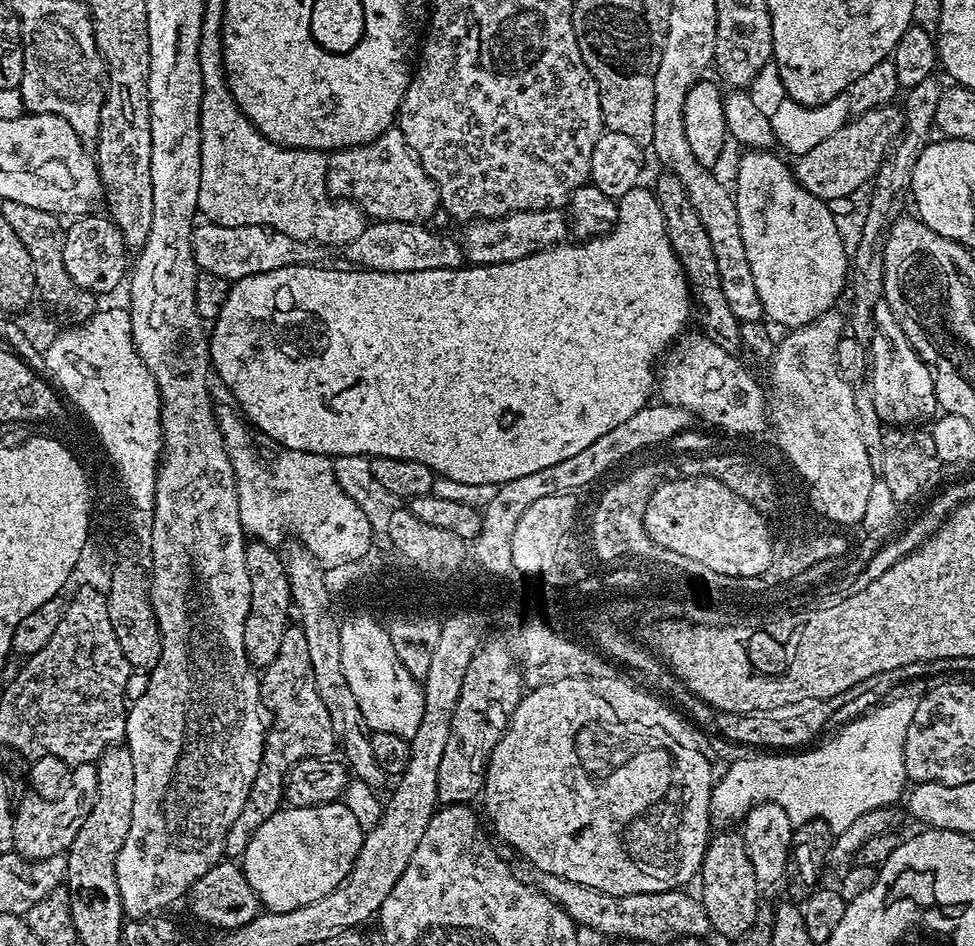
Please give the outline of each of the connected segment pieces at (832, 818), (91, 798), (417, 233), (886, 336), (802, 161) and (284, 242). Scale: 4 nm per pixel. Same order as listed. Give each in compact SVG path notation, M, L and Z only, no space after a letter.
M900 696L897 700L889 699L872 708L863 715L856 716L839 729L833 740L825 744L817 743L807 750L794 754L756 754L745 760L736 760L724 773L719 773L718 779L712 785L712 819L743 821L750 809L756 804L770 803L782 806L794 826L799 826L811 820L824 820L832 827L833 833L846 830L856 819L875 808L887 808L897 803L896 799L903 797L906 785L909 783L904 761L904 743L906 730L910 730L910 722L914 718L917 697Z
M95 763L78 764L69 771L64 791L53 800L43 800L35 794L24 796L14 808L12 818L12 847L23 860L41 860L65 855L78 834L78 826L90 814L98 794Z
M378 220L369 223L354 238L354 242L343 245L342 252L349 265L359 266L373 272L413 272L414 270L442 270L458 268L462 264L462 248L448 236L431 232L424 224Z
M880 300L873 310L873 336L869 355L874 406L884 424L912 426L922 423L922 420L931 421L937 415L932 372L910 346L905 331L884 300Z
M896 106L871 108L849 119L830 138L798 156L794 164L797 182L810 194L825 202L844 200L860 187L876 179L876 171L902 131L902 112Z
M211 222L199 223L193 229L193 256L201 271L217 274L235 282L250 274L262 274L266 270L278 270L295 264L315 265L324 256L325 249L311 240L290 238L290 234L276 232L262 224L250 226L222 226Z

